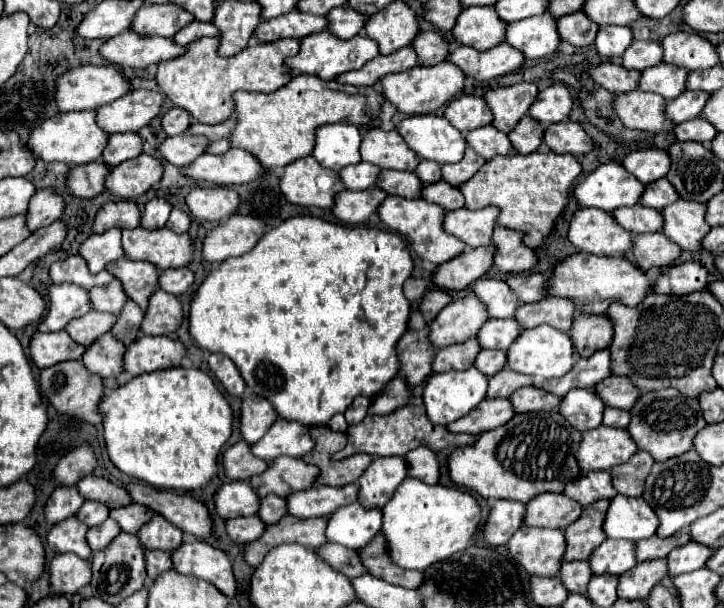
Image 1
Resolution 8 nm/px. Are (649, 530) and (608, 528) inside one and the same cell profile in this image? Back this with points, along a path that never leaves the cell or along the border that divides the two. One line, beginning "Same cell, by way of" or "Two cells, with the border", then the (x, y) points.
Same cell, by way of (631, 522)

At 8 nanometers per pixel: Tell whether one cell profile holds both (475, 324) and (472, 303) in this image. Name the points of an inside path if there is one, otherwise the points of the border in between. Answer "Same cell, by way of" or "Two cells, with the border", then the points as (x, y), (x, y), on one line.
Same cell, by way of (474, 314)

